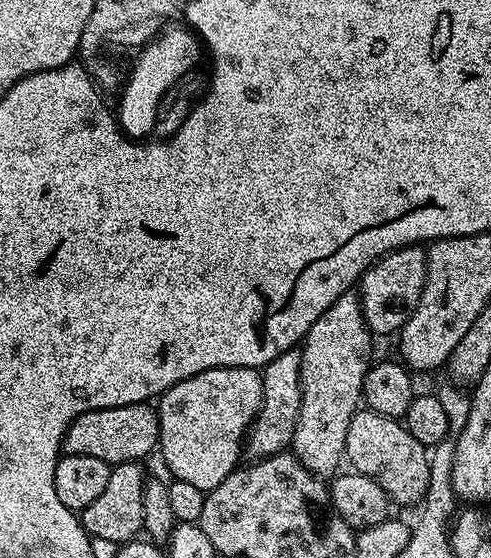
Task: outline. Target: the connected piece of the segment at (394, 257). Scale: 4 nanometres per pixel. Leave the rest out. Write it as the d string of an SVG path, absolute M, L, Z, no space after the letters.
M408 245L402 249L392 249L385 257L381 257L374 265L361 276L359 282L359 296L361 298L361 310L365 326L369 332L378 338L385 337L388 333L400 334L401 328L411 319L415 307L419 307L419 299L423 295L425 276L427 275L426 250L421 245Z

